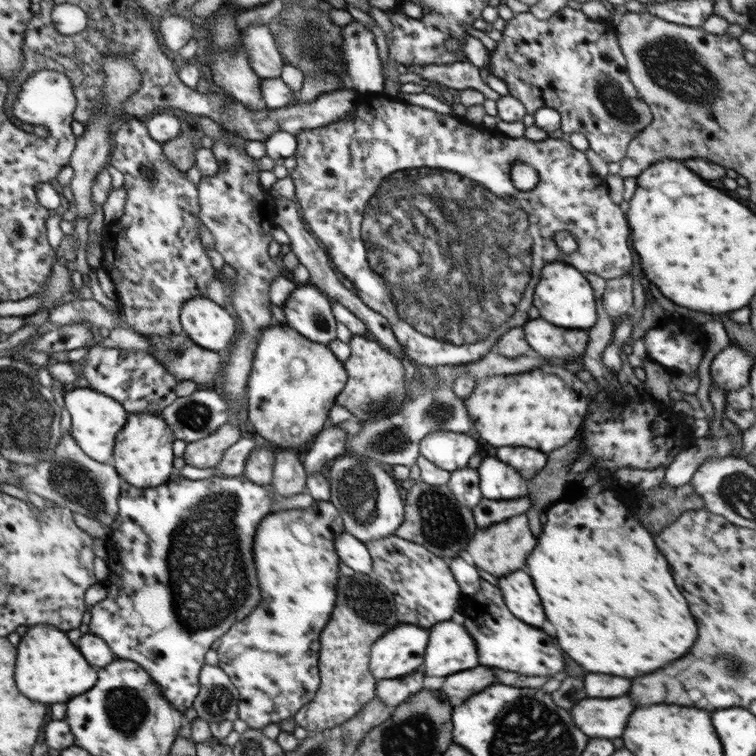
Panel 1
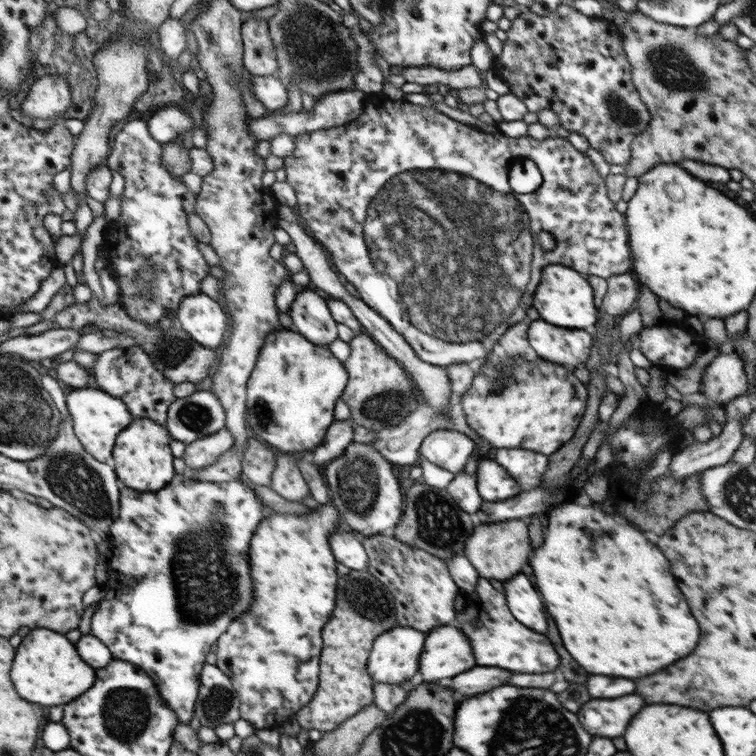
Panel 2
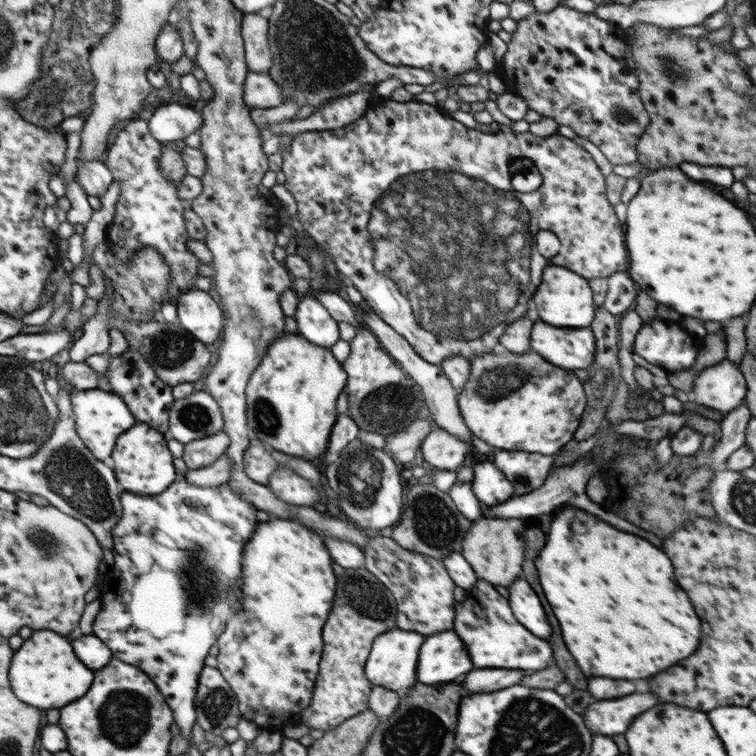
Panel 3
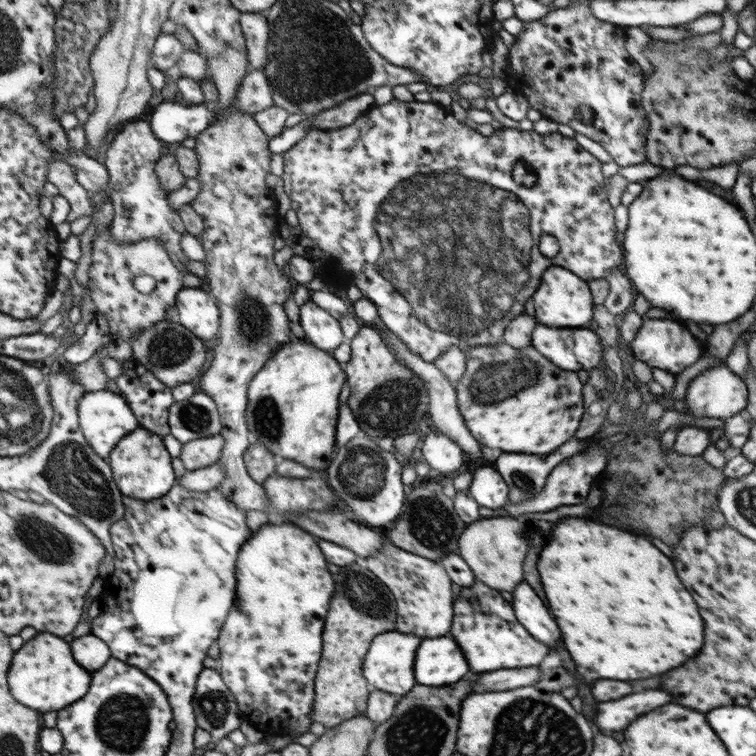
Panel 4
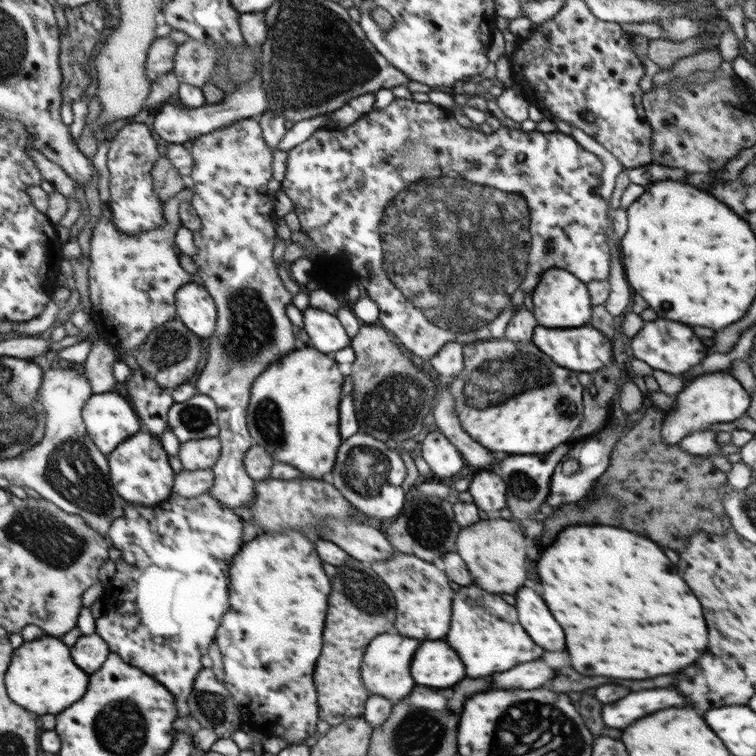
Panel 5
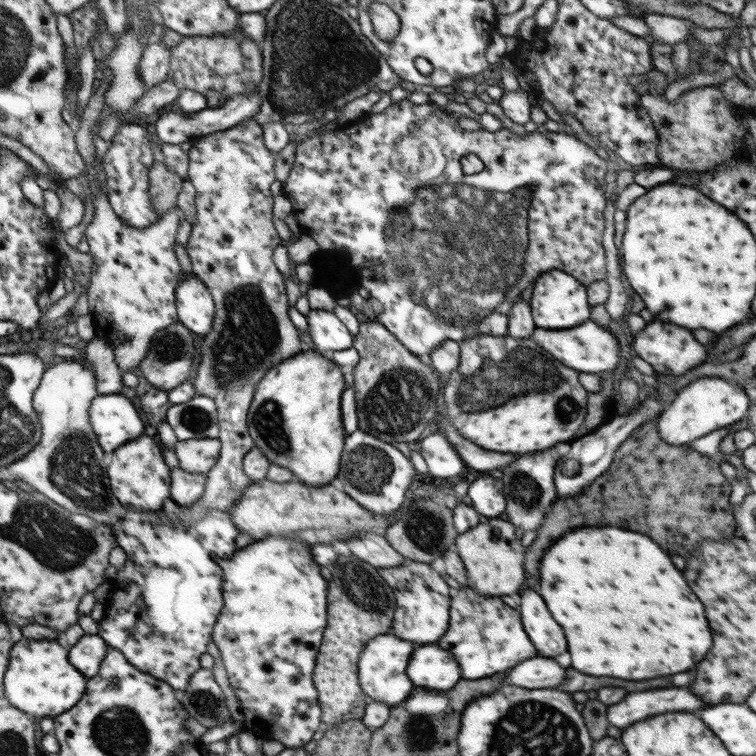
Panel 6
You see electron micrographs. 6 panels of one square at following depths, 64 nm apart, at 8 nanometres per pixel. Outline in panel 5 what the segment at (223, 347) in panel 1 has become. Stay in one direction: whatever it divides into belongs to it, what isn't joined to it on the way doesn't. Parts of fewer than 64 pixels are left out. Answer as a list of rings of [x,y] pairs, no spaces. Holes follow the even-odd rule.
[[[194,282],[183,284],[175,294],[177,319],[188,330],[210,338],[216,330],[217,308],[208,290]]]

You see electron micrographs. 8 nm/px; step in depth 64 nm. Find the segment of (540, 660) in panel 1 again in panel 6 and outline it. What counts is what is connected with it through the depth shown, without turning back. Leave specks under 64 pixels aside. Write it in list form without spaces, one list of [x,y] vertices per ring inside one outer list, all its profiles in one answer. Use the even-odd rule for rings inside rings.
[[[462,586],[460,590],[453,592],[450,607],[447,632],[440,638],[438,644],[444,644],[444,648],[448,648],[456,656],[464,678],[486,678],[486,676],[492,676],[496,672],[506,672],[508,668],[514,668],[518,662],[528,660],[528,658],[538,654],[523,628],[518,608],[506,606],[500,597],[485,598],[476,590]]]

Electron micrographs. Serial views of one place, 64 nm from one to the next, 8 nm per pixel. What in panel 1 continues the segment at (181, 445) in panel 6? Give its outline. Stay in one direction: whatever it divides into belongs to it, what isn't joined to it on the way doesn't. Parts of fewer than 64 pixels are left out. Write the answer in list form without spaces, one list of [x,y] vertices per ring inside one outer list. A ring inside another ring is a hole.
[[[228,422],[216,429],[210,436],[187,443],[184,453],[185,464],[194,468],[216,467],[223,454],[237,440],[241,439],[241,429]]]

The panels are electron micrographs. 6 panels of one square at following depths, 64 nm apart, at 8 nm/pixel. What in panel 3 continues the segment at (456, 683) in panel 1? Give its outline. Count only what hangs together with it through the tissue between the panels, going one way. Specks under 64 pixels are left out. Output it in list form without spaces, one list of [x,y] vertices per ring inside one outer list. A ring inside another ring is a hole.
[[[476,668],[464,676],[462,688],[470,694],[494,692],[494,690],[518,684],[522,674],[526,672],[512,672],[512,670],[502,670],[502,668]]]

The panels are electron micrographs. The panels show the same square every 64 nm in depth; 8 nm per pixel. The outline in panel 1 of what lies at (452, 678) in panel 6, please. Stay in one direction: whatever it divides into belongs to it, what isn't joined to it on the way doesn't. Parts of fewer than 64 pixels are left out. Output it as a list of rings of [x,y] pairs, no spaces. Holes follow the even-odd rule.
[[[444,620],[430,628],[422,669],[424,676],[448,676],[478,666],[476,642],[462,624]]]

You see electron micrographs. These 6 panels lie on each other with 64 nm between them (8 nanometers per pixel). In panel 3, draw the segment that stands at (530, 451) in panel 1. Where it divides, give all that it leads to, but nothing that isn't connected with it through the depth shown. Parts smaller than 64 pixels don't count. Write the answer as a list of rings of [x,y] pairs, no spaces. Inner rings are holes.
[[[502,450],[494,456],[494,464],[506,474],[508,480],[512,480],[516,496],[540,488],[540,484],[548,478],[552,460],[554,456],[518,452],[518,450],[514,452]]]

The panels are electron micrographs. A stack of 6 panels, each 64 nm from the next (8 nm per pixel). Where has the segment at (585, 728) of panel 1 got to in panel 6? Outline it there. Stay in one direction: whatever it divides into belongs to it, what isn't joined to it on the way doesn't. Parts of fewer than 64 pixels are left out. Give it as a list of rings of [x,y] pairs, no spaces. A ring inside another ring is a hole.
[[[664,688],[628,694],[622,702],[608,706],[608,722],[618,728],[626,728],[648,716],[664,714],[670,710],[696,710],[700,708],[698,696],[686,688]]]

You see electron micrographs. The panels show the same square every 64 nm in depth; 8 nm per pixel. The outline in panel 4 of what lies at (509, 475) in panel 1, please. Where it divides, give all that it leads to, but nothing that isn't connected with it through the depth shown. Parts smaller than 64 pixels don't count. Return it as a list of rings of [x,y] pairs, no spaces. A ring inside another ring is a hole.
[[[480,466],[474,470],[472,483],[468,490],[470,490],[472,498],[488,514],[493,514],[497,508],[502,508],[509,502],[508,484],[490,466]]]

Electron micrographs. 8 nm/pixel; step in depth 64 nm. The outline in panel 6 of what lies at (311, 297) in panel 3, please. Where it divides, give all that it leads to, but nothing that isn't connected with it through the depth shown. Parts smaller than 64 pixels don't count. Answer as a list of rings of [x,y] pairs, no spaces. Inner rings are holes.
[[[310,309],[306,315],[308,334],[318,350],[346,350],[352,347],[352,334],[346,325],[334,314],[320,309]]]

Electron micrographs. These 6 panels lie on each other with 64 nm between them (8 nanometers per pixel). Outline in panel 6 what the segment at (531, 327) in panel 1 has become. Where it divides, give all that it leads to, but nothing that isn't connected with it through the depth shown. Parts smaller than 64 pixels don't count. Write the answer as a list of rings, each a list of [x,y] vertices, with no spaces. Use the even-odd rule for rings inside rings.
[[[592,319],[568,330],[536,328],[532,336],[534,342],[540,344],[544,350],[548,350],[556,360],[560,360],[564,366],[578,370],[580,373],[598,374],[614,371],[620,361],[620,347],[616,336],[610,330],[598,326]]]

